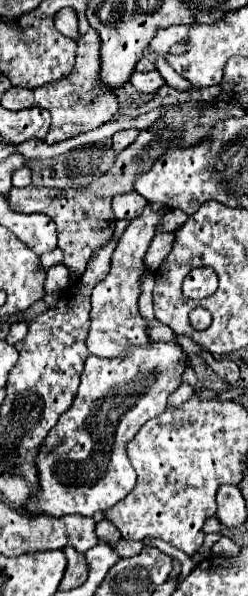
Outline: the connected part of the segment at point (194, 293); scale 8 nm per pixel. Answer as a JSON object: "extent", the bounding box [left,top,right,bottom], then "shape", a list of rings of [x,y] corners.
{"extent":[183,267,217,299],"shape":[[[211,267],[193,269],[183,281],[183,295],[189,299],[205,299],[217,291],[217,273]]]}

